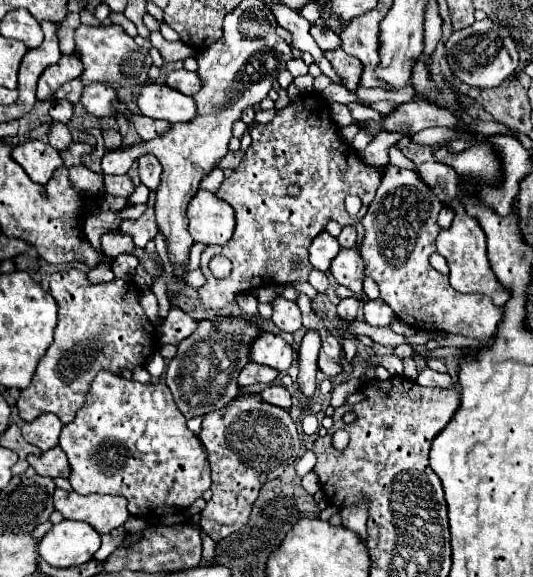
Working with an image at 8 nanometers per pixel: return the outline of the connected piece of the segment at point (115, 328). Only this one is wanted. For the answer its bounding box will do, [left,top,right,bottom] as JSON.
[17,269,157,425]

